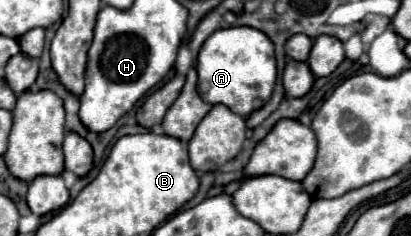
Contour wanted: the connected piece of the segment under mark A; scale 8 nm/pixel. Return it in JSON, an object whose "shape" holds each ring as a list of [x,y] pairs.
{"shape":[[[228,27],[214,31],[198,53],[198,93],[206,103],[222,103],[230,111],[248,117],[266,105],[274,93],[276,59],[270,37],[254,27]]]}

